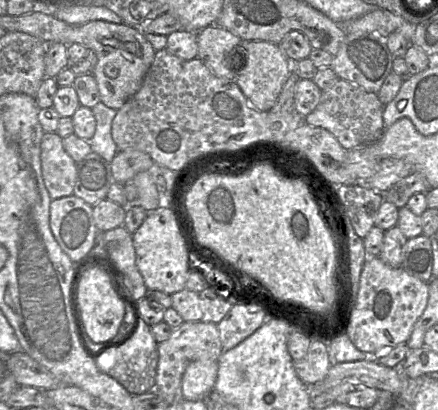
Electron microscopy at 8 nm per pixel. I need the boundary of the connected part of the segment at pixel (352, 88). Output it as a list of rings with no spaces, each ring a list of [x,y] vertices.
[[[338,79],[329,89],[322,90],[317,107],[304,117],[304,122],[332,133],[346,150],[377,141],[384,132],[384,106],[376,93],[368,92],[357,84]]]

